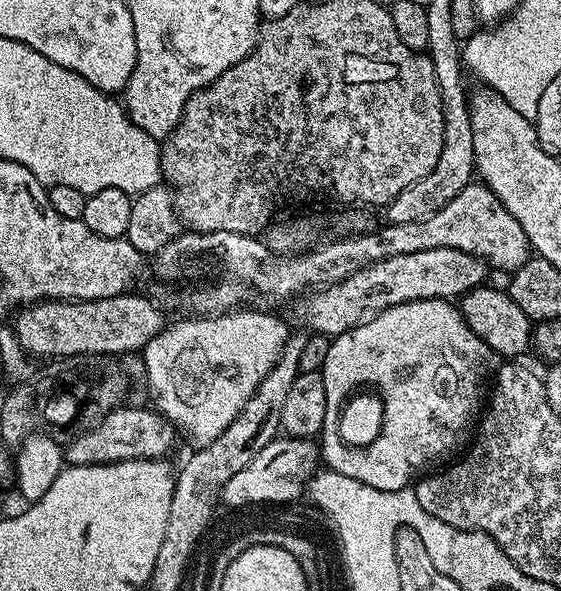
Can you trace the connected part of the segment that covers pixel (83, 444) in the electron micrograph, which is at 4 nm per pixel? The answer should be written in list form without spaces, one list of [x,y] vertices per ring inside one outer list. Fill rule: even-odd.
[[[125,408],[111,410],[93,428],[78,432],[77,438],[64,446],[64,460],[69,465],[110,465],[144,457],[164,458],[173,445],[174,426],[153,409]]]

